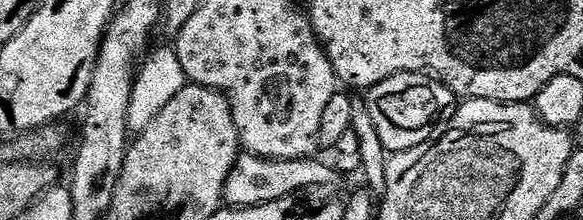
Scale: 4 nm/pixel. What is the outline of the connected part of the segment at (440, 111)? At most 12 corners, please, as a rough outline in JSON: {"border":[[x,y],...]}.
{"border":[[396,74],[367,91],[393,154],[434,141],[459,105],[428,74]]}

